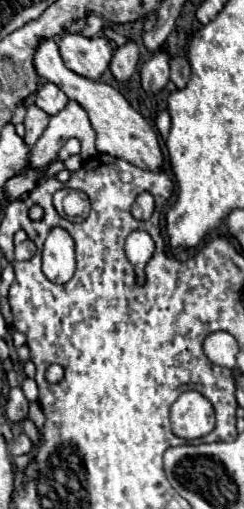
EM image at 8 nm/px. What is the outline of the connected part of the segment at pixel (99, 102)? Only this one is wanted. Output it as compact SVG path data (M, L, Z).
M45 40L39 44L39 48L35 52L35 68L41 78L57 84L69 96L69 100L75 100L77 104L81 104L81 108L87 110L91 126L97 132L97 150L99 152L111 154L115 158L123 158L145 170L159 170L159 166L163 164L163 154L159 148L157 134L145 122L145 118L123 98L121 92L117 92L109 84L83 78L83 76L75 74L73 70L65 68L61 54L59 54L59 46L53 40Z

